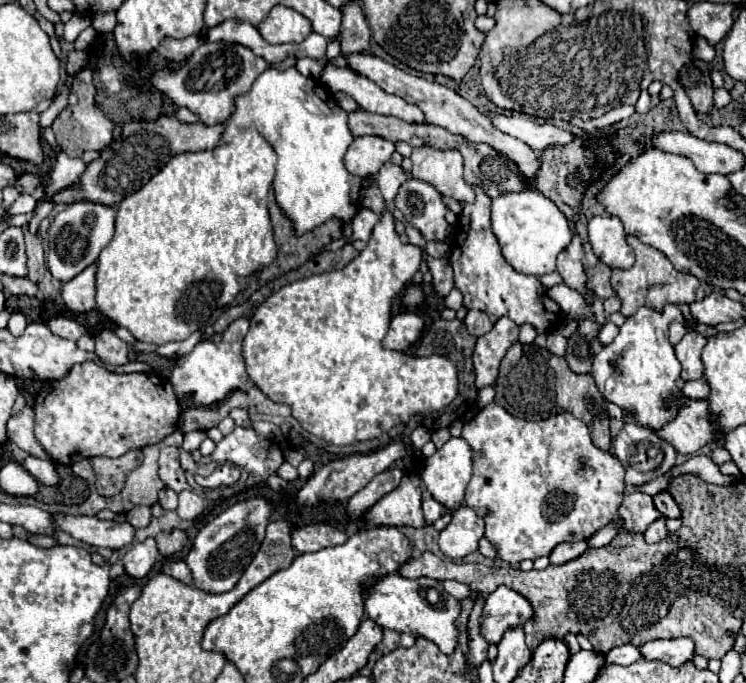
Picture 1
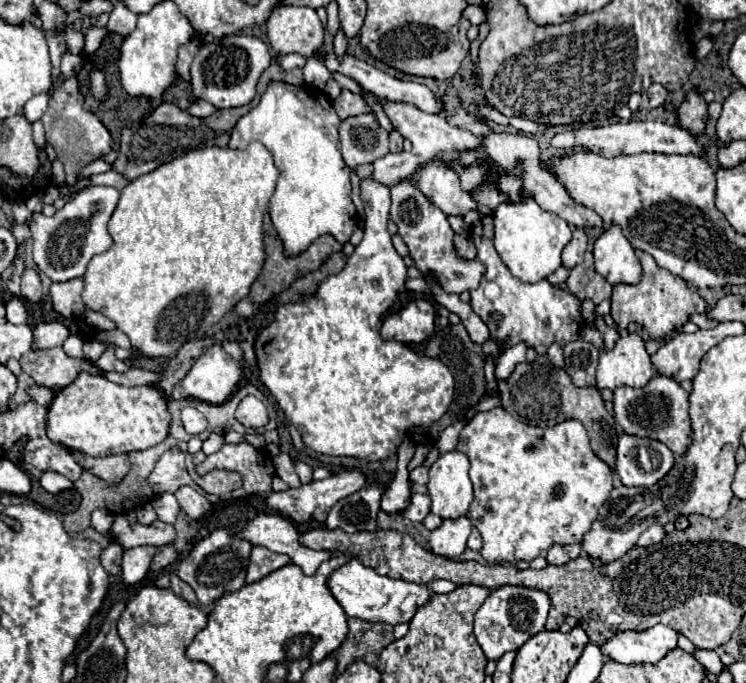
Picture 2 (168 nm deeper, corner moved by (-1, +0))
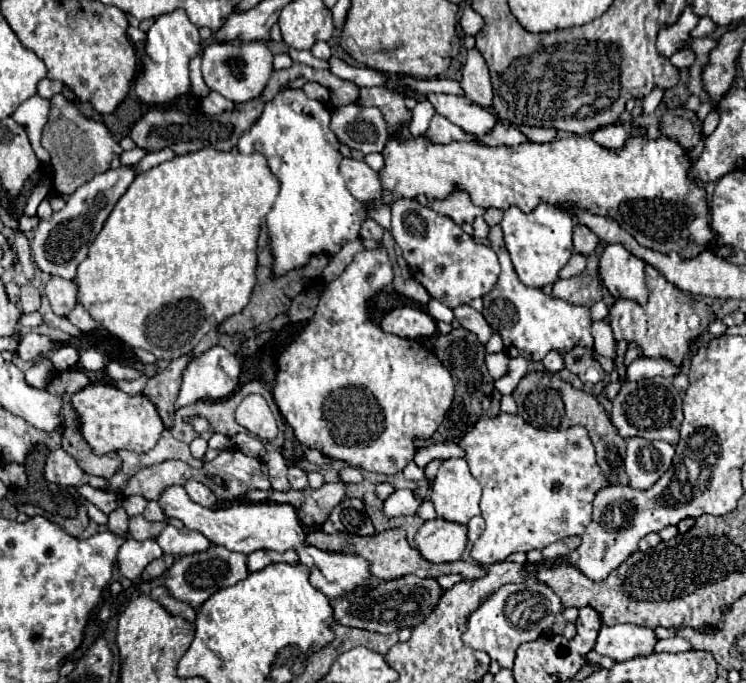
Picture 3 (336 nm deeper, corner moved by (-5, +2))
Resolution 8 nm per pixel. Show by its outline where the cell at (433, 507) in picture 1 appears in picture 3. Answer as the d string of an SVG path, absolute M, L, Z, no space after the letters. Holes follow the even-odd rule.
M395 490L395 494L385 500L383 510L387 516L415 516L421 502L423 500L417 498L413 490Z

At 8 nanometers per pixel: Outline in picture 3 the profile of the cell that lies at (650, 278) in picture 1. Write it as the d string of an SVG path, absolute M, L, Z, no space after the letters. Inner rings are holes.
M645 264L645 280L649 290L649 300L645 306L641 306L635 300L619 298L609 310L609 320L611 320L615 340L635 342L637 346L643 348L643 354L649 358L665 356L665 358L671 358L673 362L683 362L683 358L689 352L689 342L695 340L699 334L707 332L709 322L715 320L711 306L707 306L705 302L693 300L687 292L671 284L651 264Z

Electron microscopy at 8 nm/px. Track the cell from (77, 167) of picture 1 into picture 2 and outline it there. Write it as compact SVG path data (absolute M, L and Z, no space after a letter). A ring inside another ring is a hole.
M95 160L91 166L87 166L83 172L81 172L81 176L93 176L93 174L101 174L101 172L107 172L107 170L111 170L113 168L113 164L111 162L107 162L107 160Z

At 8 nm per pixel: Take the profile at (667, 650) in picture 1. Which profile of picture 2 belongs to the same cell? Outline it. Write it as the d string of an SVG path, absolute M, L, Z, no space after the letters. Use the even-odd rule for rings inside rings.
M655 624L643 632L617 632L599 648L607 658L621 664L655 664L675 646L677 632L669 626Z

